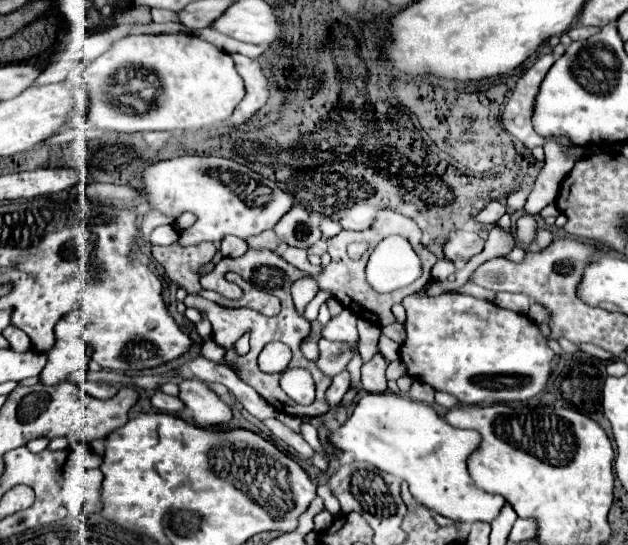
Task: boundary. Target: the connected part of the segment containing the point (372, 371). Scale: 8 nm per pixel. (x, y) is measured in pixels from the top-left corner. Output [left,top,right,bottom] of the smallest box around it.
[362,354,386,394]

